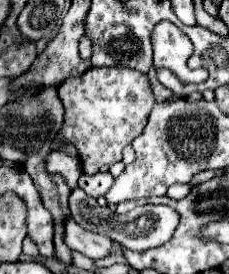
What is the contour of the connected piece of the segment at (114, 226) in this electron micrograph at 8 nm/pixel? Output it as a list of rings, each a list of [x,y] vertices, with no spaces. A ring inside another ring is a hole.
[[[76,187],[70,193],[70,211],[72,211],[72,219],[80,227],[84,227],[86,231],[102,233],[130,251],[132,249],[134,251],[148,251],[148,249],[154,249],[158,245],[166,243],[178,225],[178,213],[168,205],[146,205],[146,207],[132,209],[130,215],[116,215],[110,209],[100,209],[96,199],[88,197],[80,187]]]

